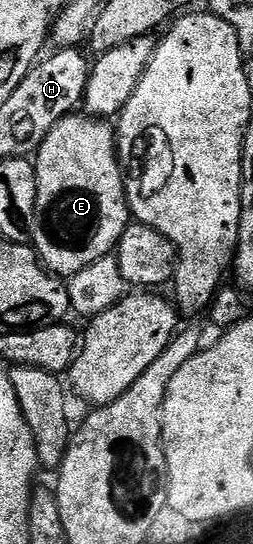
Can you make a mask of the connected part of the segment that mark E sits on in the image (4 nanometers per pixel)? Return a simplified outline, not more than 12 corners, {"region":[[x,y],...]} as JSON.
{"region":[[72,112],[34,155],[31,241],[67,280],[133,215],[117,134]]}

